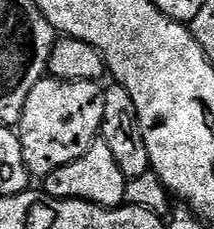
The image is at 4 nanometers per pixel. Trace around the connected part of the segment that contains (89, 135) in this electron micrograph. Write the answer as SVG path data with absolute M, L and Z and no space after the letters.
M43 77L28 93L28 101L24 101L24 113L16 125L20 149L24 153L24 165L30 170L35 180L45 180L48 173L60 169L60 165L72 165L102 134L104 121L104 87L98 81L64 81L53 77Z

